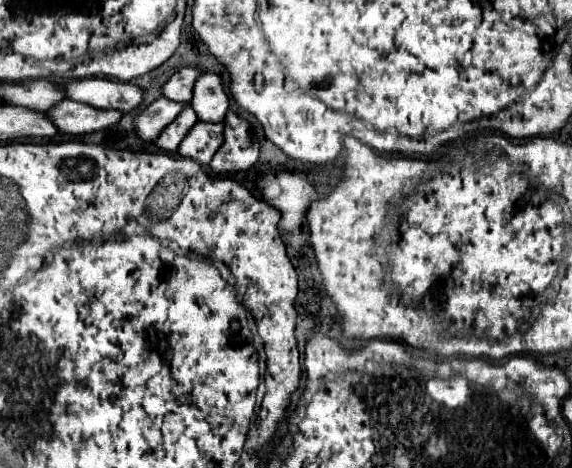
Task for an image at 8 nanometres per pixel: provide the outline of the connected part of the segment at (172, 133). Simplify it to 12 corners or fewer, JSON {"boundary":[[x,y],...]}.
{"boundary":[[183,109],[153,143],[175,153],[197,123],[195,111]]}

